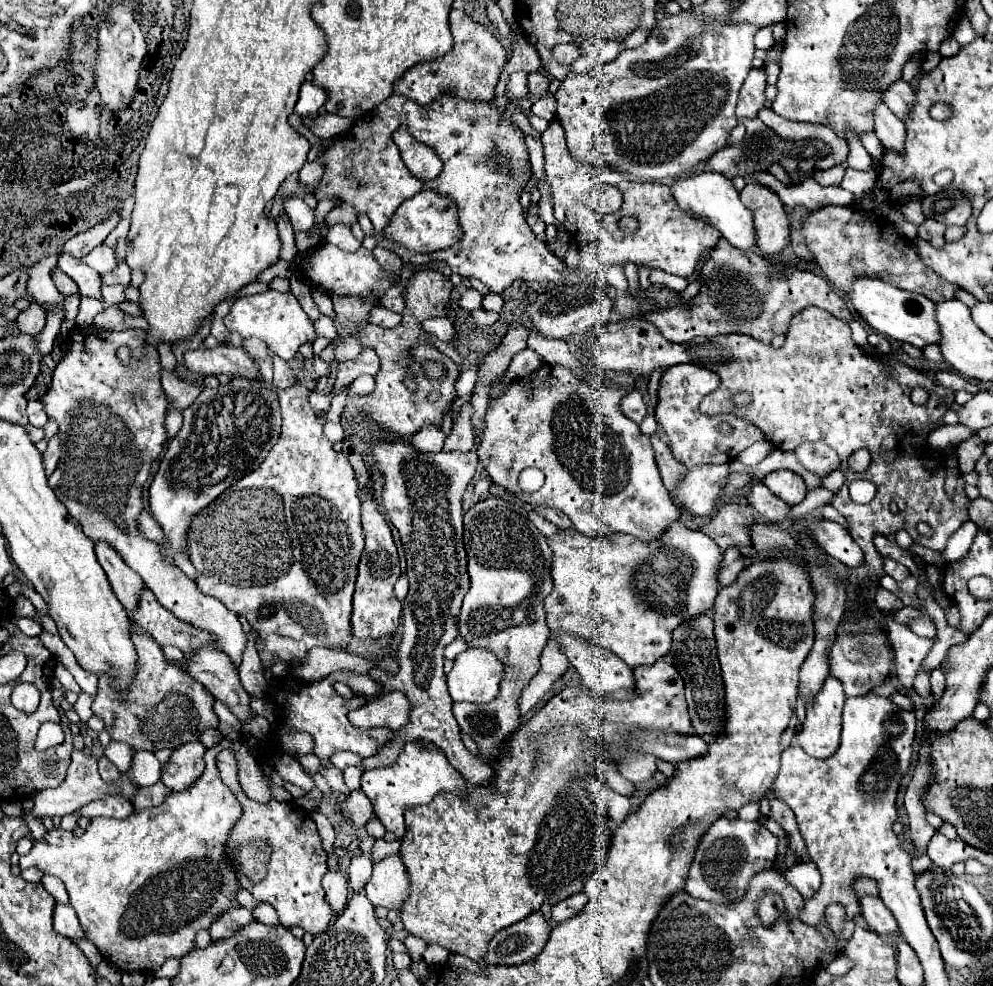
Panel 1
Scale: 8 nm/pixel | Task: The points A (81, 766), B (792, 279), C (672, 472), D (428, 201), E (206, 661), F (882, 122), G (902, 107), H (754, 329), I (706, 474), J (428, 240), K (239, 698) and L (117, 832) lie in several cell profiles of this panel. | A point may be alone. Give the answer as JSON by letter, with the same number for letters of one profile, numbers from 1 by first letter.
{"A":1,"B":2,"C":3,"D":4,"E":5,"F":6,"G":7,"H":2,"I":8,"J":4,"K":5,"L":9}

